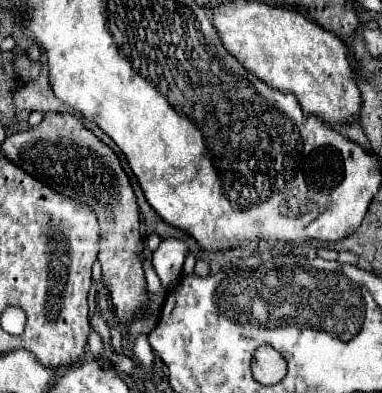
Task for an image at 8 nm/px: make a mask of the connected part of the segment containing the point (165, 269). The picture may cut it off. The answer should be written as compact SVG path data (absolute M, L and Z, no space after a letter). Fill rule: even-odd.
M162 239L152 253L152 265L166 289L172 289L182 279L182 265L188 255L188 247L182 239Z

